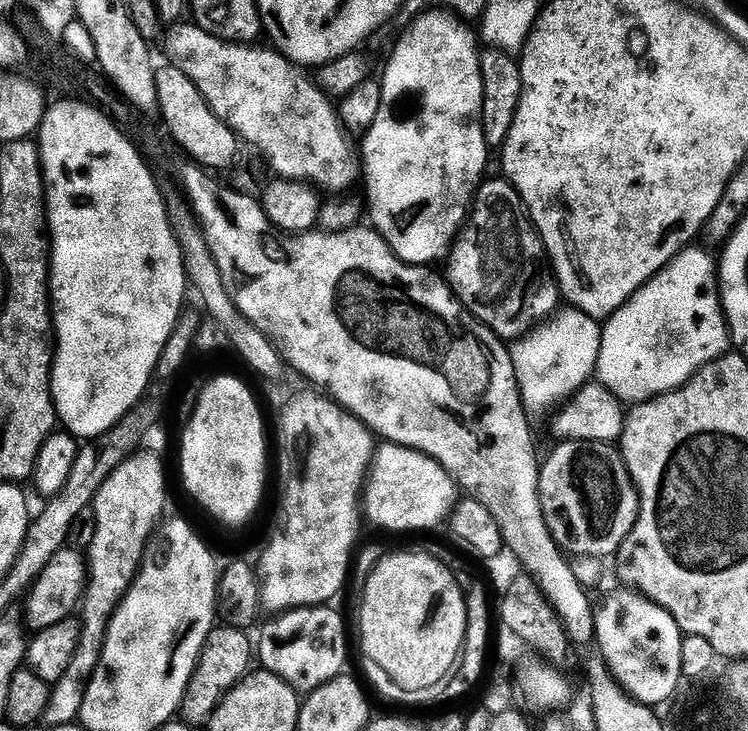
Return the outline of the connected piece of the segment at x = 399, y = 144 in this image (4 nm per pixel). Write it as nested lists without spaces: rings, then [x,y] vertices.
[[[429,10],[421,15],[417,15],[415,19],[412,20],[413,24],[409,26],[404,32],[404,37],[396,44],[396,49],[392,52],[392,57],[388,60],[388,65],[384,68],[384,76],[382,75],[382,83],[380,89],[382,90],[382,102],[378,106],[378,114],[374,118],[374,122],[370,127],[368,127],[367,132],[363,133],[362,140],[364,140],[364,148],[362,144],[362,188],[368,191],[368,210],[366,206],[366,212],[372,215],[372,221],[370,221],[371,227],[375,231],[379,232],[381,238],[388,243],[392,248],[392,252],[396,255],[399,260],[404,261],[405,264],[409,266],[432,266],[435,265],[435,260],[440,260],[440,262],[447,261],[453,244],[456,242],[457,236],[460,235],[460,229],[464,227],[464,221],[468,219],[470,215],[470,209],[472,206],[473,199],[476,194],[476,189],[480,187],[482,181],[485,179],[486,173],[484,173],[484,167],[488,164],[488,155],[490,155],[490,149],[486,138],[484,137],[484,131],[480,125],[480,119],[482,118],[482,102],[484,101],[484,91],[482,90],[482,74],[480,73],[480,54],[481,49],[476,48],[477,37],[471,36],[468,33],[469,25],[467,23],[461,22],[455,15],[449,14],[444,10]]]

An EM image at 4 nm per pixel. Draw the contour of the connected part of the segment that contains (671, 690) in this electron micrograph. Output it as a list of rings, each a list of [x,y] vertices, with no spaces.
[[[620,590],[617,596],[612,596],[604,605],[599,605],[596,615],[595,641],[600,642],[599,653],[608,663],[608,667],[625,691],[649,706],[664,704],[676,692],[676,687],[682,683],[682,644],[684,636],[674,622],[674,618],[662,606],[653,600],[637,594],[632,590]]]

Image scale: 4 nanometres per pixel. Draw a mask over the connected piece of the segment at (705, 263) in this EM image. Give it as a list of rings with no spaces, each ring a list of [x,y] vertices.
[[[689,246],[679,252],[657,276],[646,281],[614,315],[603,321],[594,376],[625,405],[635,406],[653,396],[675,392],[684,387],[695,372],[729,351],[730,333],[720,303],[718,264],[714,256],[712,260],[710,253],[703,252],[708,250],[696,247]]]

